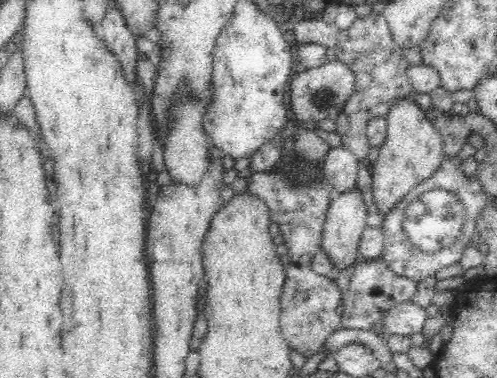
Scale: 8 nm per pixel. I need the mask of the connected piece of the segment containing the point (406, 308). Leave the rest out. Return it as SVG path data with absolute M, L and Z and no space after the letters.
M412 301L398 303L385 312L383 328L387 336L394 334L412 336L422 331L427 318L426 308Z

